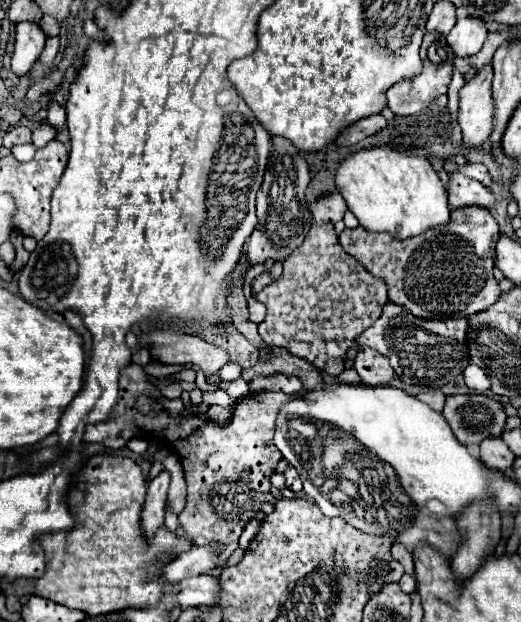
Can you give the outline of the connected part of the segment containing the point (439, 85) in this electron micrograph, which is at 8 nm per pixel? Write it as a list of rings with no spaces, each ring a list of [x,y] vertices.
[[[447,48],[449,58],[443,64],[433,64],[429,58],[423,64],[423,72],[411,80],[399,80],[387,90],[389,108],[395,116],[419,114],[435,98],[447,92],[447,84],[453,76],[453,52]]]

